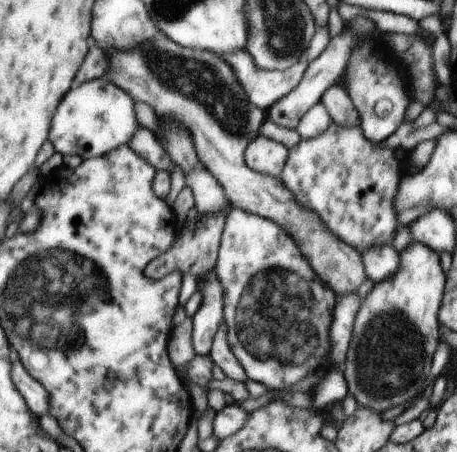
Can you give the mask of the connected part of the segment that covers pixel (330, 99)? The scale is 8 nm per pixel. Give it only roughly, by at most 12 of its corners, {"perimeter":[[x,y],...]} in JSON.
{"perimeter":[[341,84],[319,101],[337,126],[360,128],[357,110]]}

